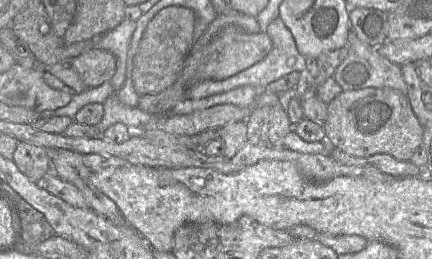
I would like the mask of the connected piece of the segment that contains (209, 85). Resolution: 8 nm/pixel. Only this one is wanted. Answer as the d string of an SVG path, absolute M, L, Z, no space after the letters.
M277 17L268 25L266 32L272 40L272 49L263 60L227 79L205 80L199 82L187 90L187 98L202 99L212 95L225 93L242 86L252 86L257 90L264 90L264 88L271 82L274 82L291 72L301 72L305 69L307 60L297 50L292 33L280 17Z

